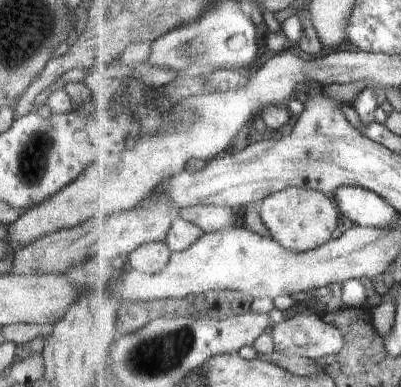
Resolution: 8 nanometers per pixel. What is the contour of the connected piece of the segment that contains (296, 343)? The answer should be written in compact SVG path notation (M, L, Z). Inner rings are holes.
M299 314L293 318L276 324L273 328L273 340L275 340L275 351L285 352L291 356L302 356L305 358L319 360L325 354L339 354L345 348L345 333L340 328L327 324L323 317L318 314Z

